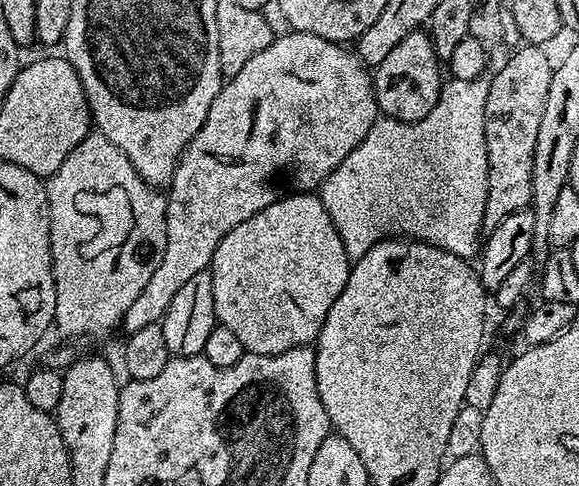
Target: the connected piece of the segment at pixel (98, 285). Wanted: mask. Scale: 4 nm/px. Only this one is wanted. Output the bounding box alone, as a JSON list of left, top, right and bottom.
[46,132,167,338]

